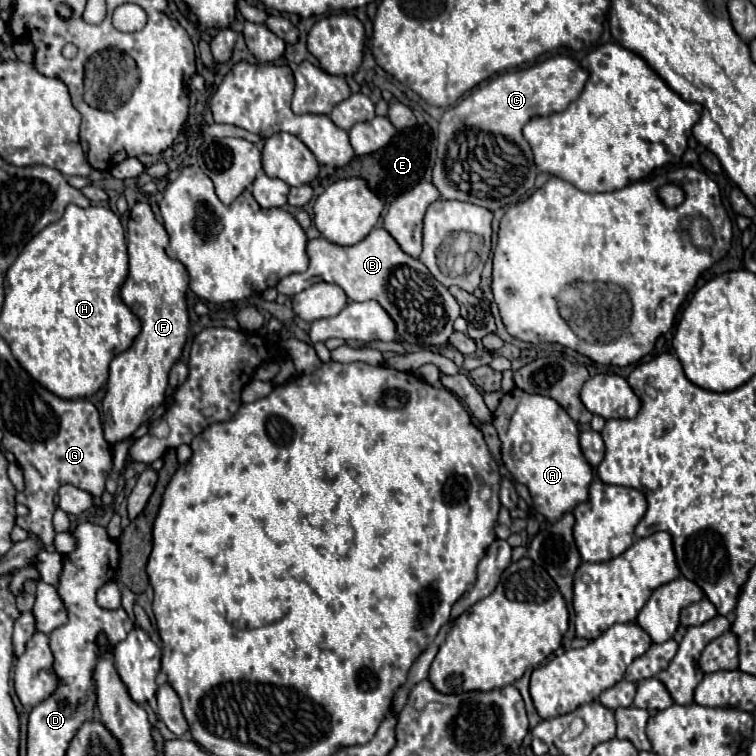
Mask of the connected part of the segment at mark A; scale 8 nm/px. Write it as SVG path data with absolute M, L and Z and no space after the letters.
M514 388L504 394L502 406L494 410L494 426L500 430L502 460L516 482L530 490L534 508L548 520L558 520L564 512L570 512L578 502L588 500L588 488L592 484L592 468L584 460L578 438L576 422L548 396L532 396Z

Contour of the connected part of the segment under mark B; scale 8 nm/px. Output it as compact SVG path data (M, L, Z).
M374 228L362 242L354 246L336 246L324 238L316 238L310 240L308 248L308 270L282 278L276 286L280 294L292 297L312 286L316 280L336 282L354 302L376 300L394 320L400 340L418 344L422 348L448 346L448 336L454 332L454 320L460 316L454 296L428 272L418 258L408 256L384 228Z

